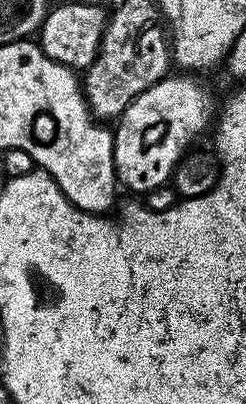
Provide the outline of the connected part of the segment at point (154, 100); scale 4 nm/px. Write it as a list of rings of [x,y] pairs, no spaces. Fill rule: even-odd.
[[[169,75],[163,77],[154,87],[142,91],[126,107],[126,111],[120,114],[114,125],[114,163],[116,164],[116,175],[121,186],[140,195],[146,195],[150,191],[160,189],[163,185],[169,184],[172,173],[176,169],[176,164],[184,158],[185,153],[189,152],[191,143],[195,137],[203,135],[214,121],[214,109],[212,113],[212,93],[206,86],[200,85],[199,76],[180,75],[175,77]]]

